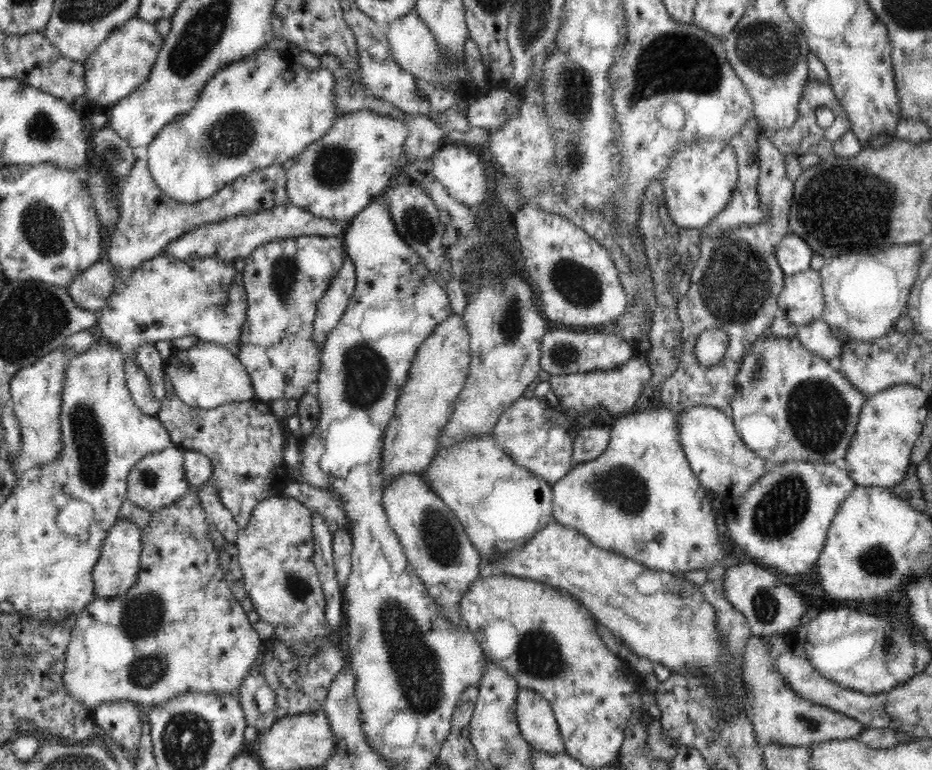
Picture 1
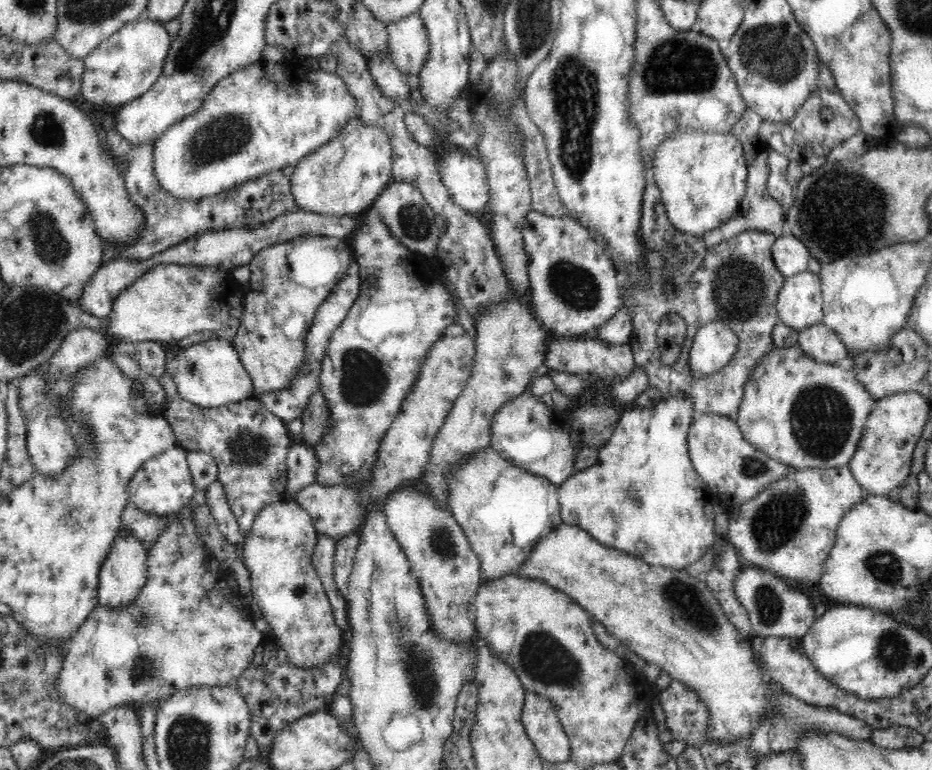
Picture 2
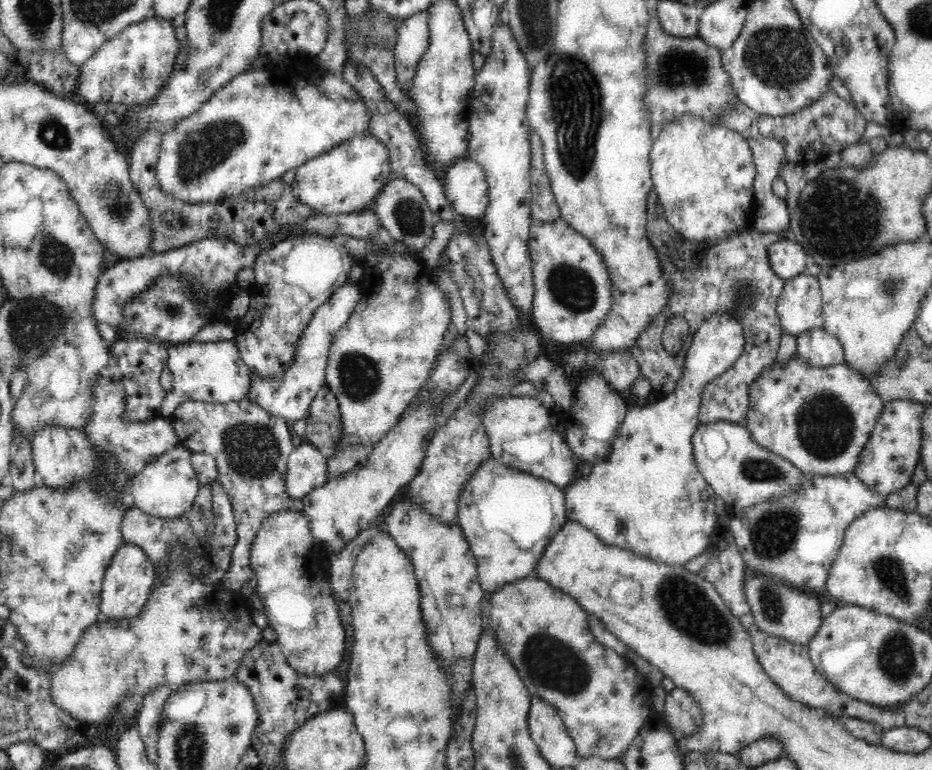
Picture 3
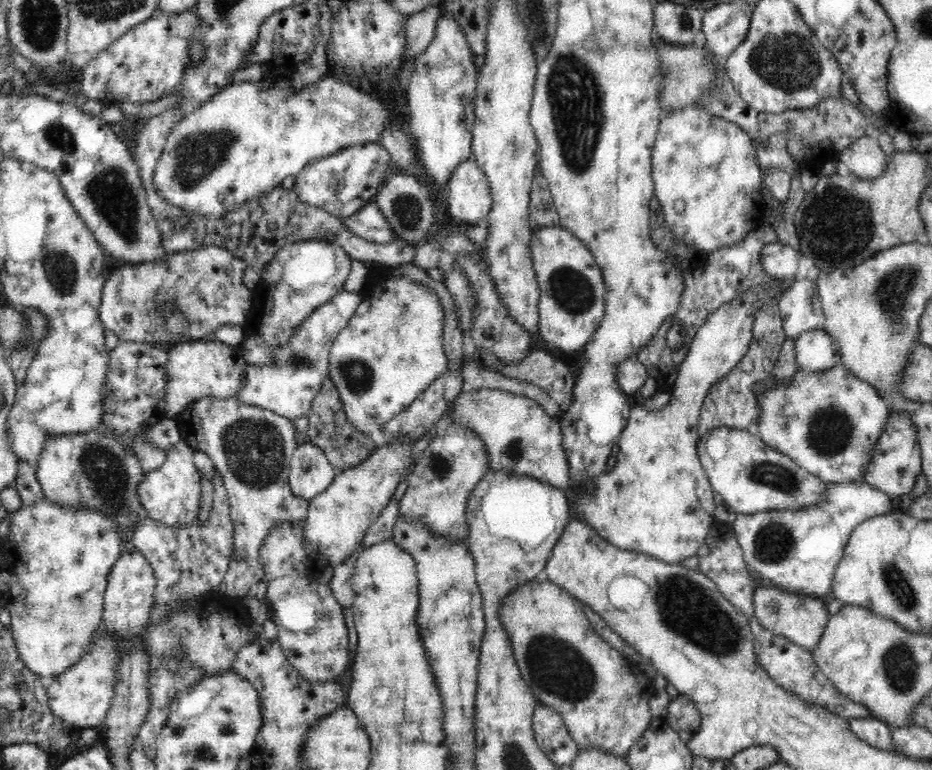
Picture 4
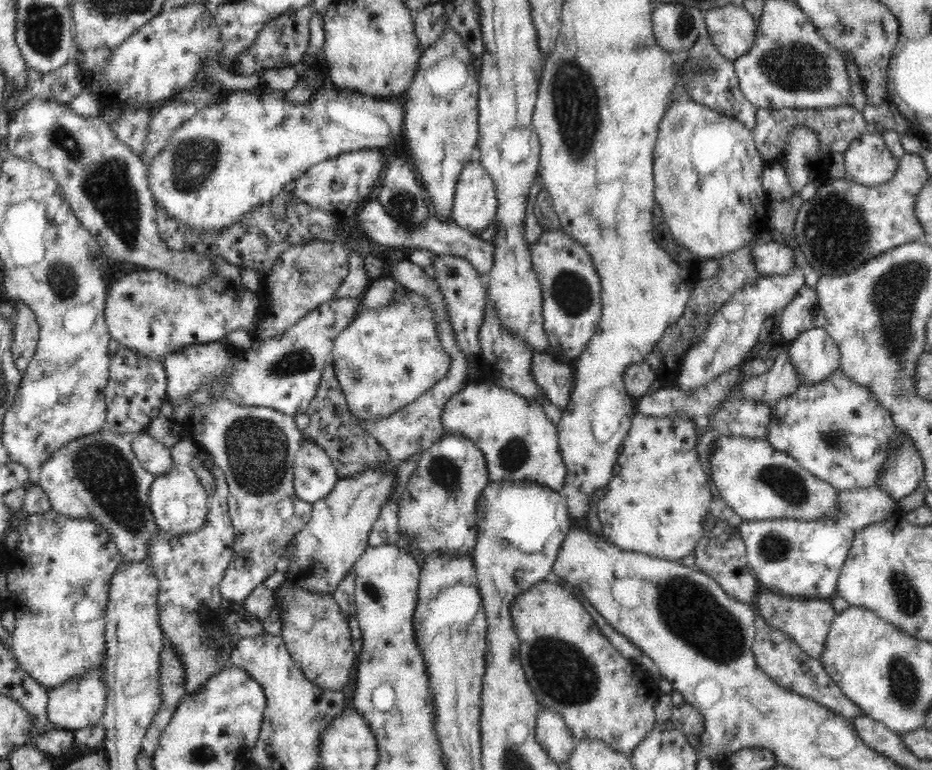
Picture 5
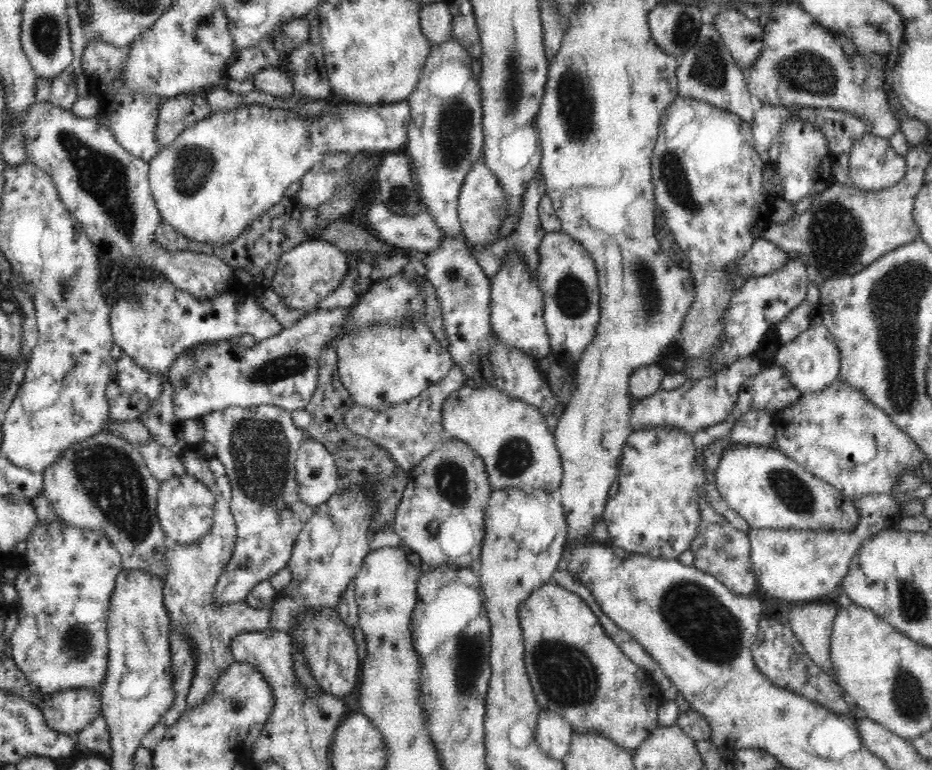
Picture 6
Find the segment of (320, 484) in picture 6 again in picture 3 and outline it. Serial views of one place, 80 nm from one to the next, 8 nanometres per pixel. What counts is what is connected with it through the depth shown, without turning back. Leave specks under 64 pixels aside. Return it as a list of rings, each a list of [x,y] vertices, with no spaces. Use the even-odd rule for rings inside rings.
[[[297,442],[287,462],[285,483],[288,496],[301,499],[328,481],[326,457],[310,443]]]

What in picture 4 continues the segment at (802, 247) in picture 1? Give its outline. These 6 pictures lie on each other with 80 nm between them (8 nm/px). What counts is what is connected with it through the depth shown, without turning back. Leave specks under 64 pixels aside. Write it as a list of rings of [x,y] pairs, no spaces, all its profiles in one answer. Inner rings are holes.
[[[777,241],[762,248],[761,263],[774,279],[788,280],[796,276],[801,257],[799,250]]]

